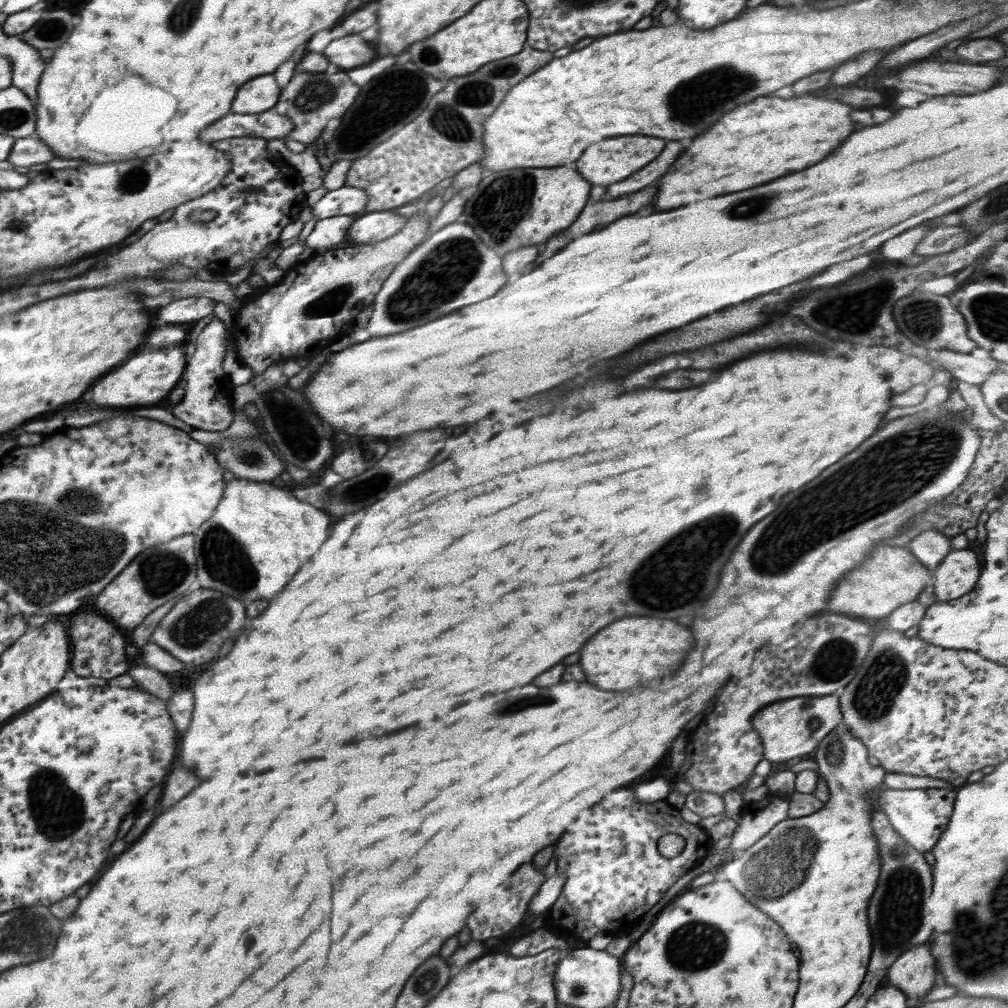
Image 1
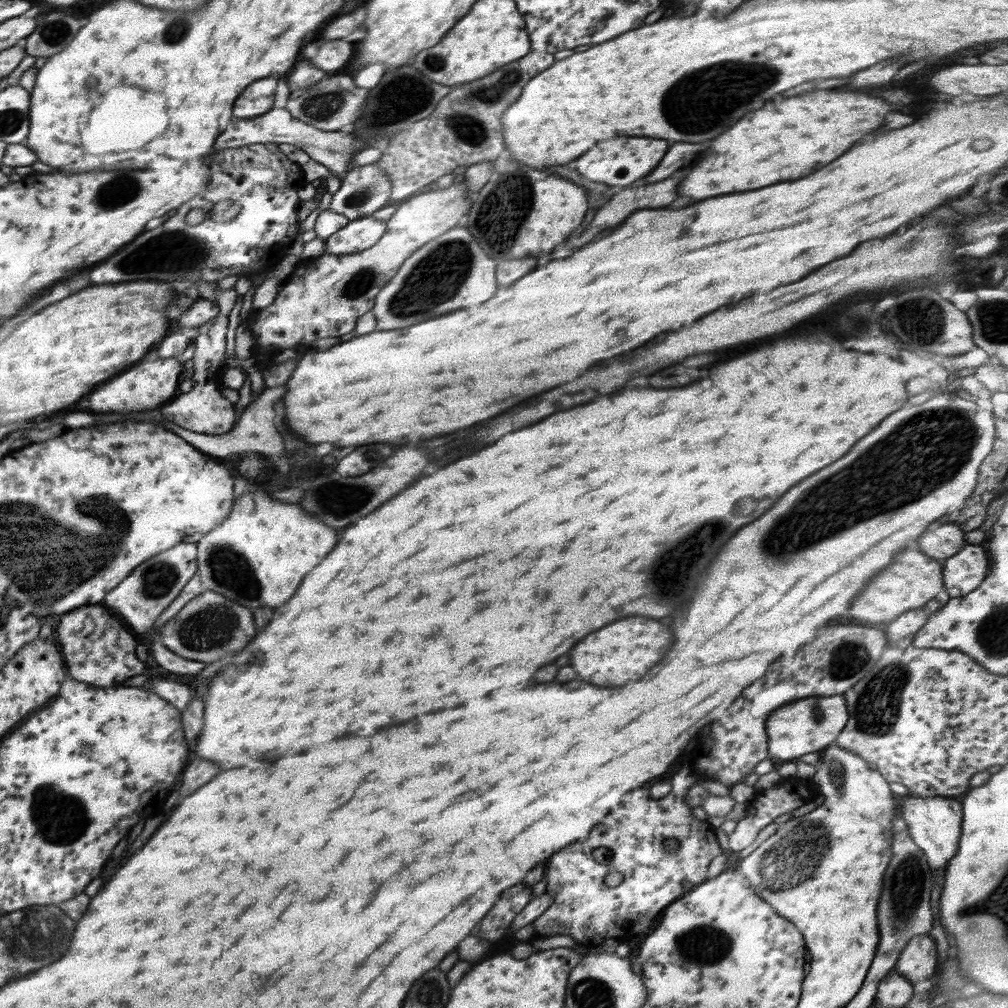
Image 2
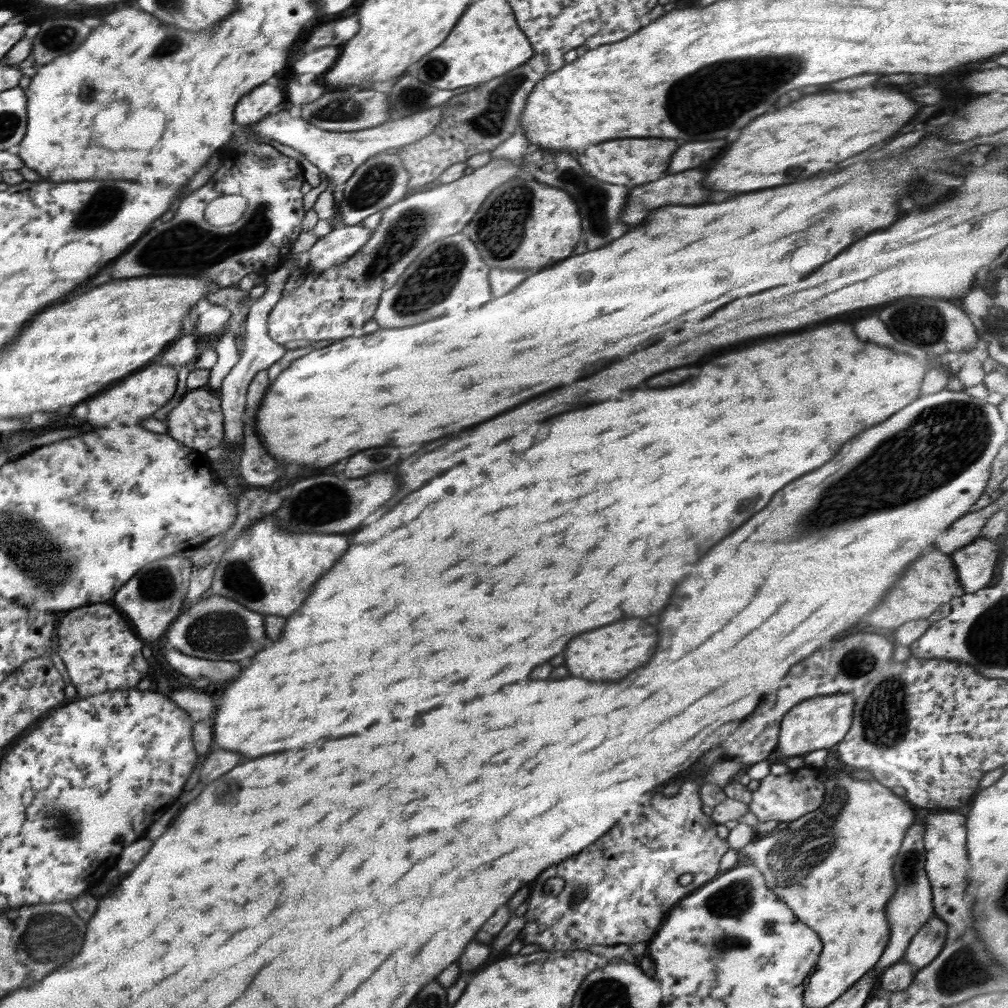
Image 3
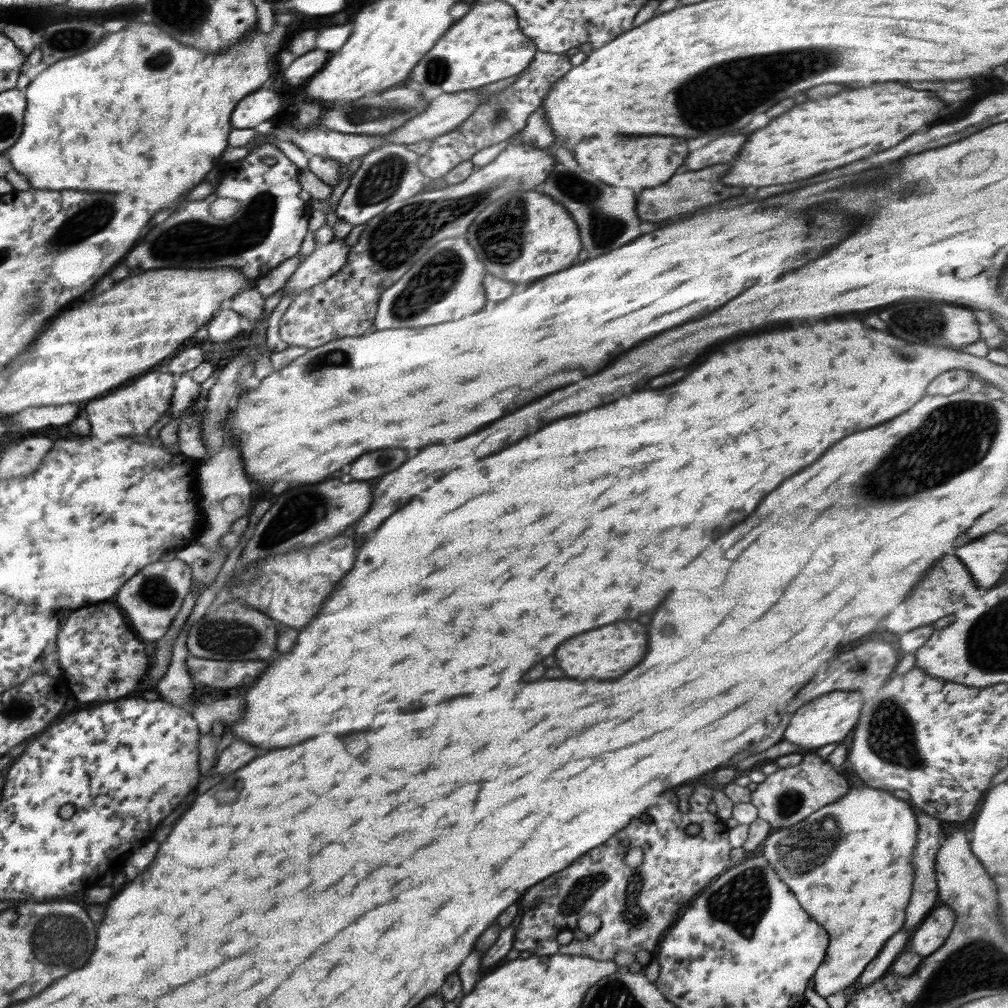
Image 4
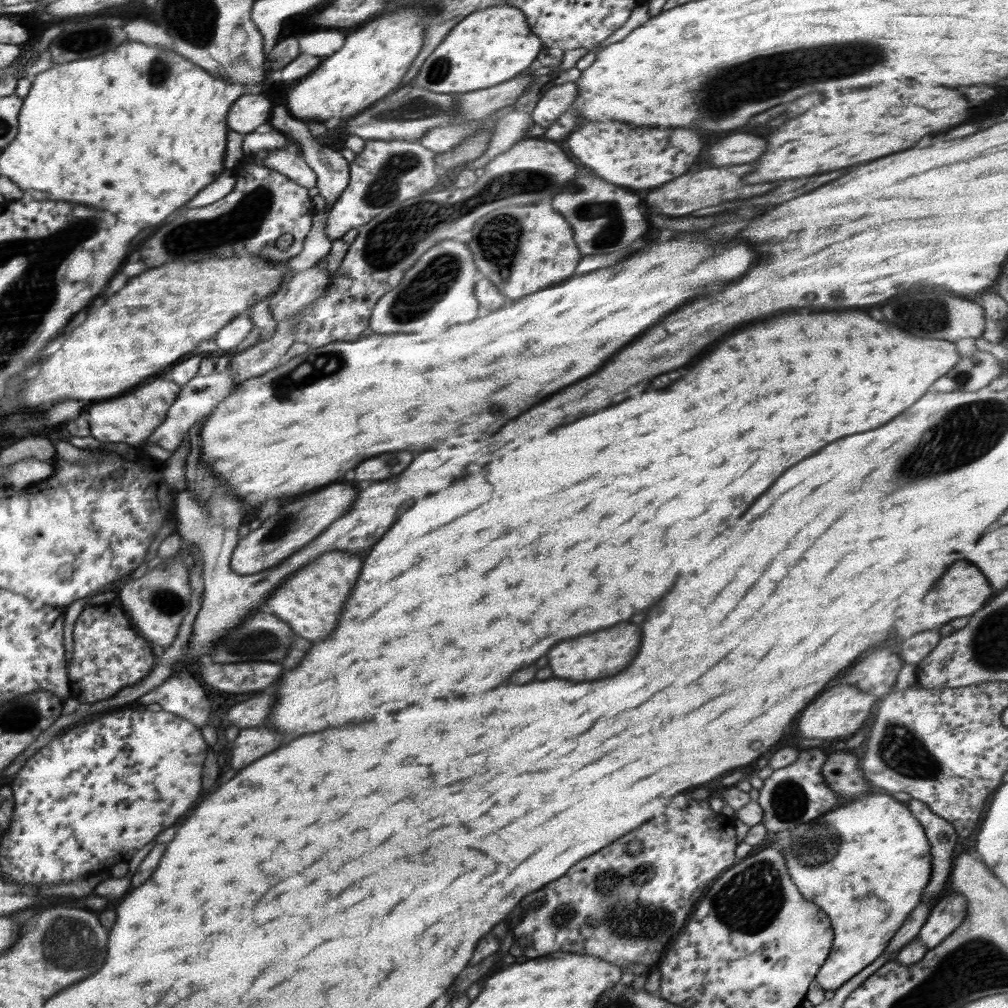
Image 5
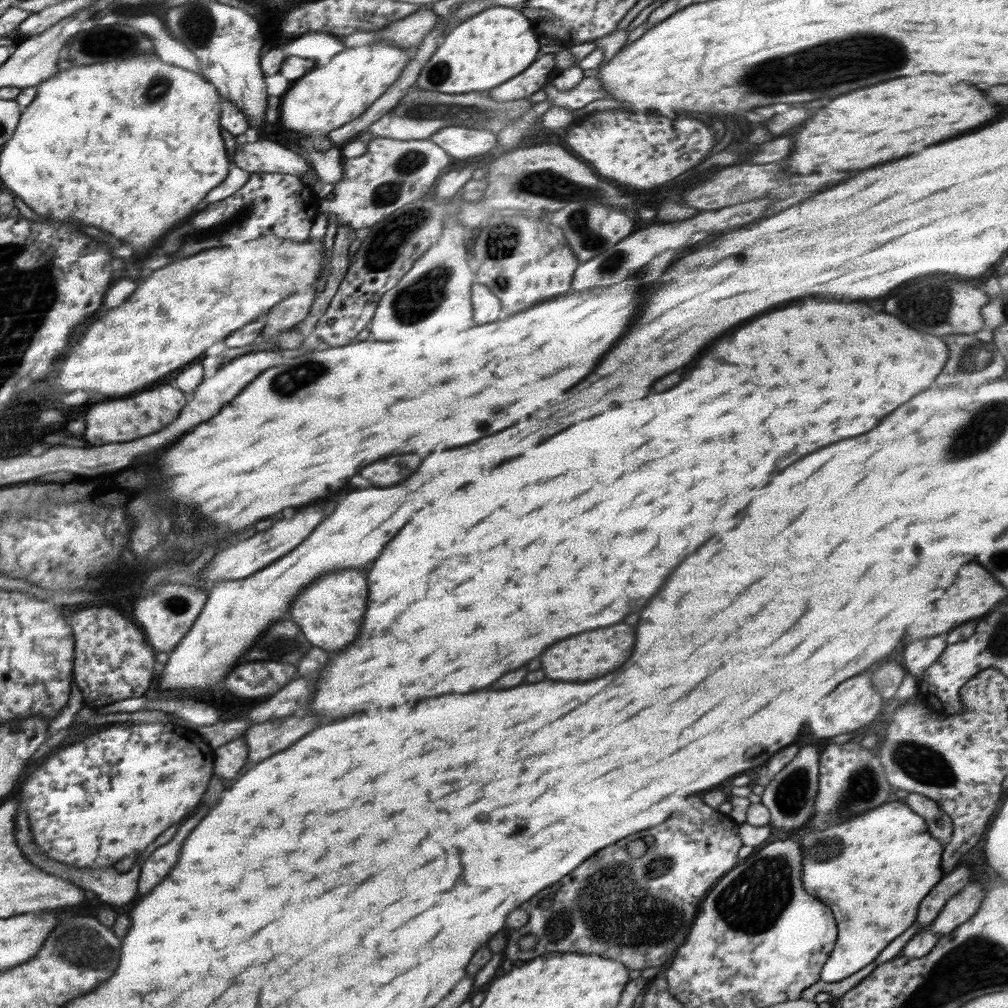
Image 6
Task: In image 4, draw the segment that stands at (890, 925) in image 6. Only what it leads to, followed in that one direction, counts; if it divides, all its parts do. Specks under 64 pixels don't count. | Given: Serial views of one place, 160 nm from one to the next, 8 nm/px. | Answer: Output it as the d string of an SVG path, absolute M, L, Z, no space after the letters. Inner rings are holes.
M852 788L840 800L826 805L820 810L813 812L810 816L806 817L803 821L785 828L772 830L766 839L766 844L763 849L763 855L770 863L770 866L776 870L776 874L780 876L782 882L786 882L790 886L790 890L796 894L798 902L802 904L802 908L828 932L830 936L830 946L828 946L828 954L824 958L824 962L814 974L814 988L818 996L826 998L832 996L840 990L844 990L854 983L855 980L864 972L864 969L880 954L883 949L882 946L886 944L886 938L890 938L892 934L896 934L902 926L904 926L904 910L908 906L910 894L912 894L912 880L914 880L914 868L912 868L912 854L914 854L914 846L916 846L916 834L918 834L918 824L916 824L916 816L912 812L909 802L894 798L892 792L886 790L872 790L872 788Z

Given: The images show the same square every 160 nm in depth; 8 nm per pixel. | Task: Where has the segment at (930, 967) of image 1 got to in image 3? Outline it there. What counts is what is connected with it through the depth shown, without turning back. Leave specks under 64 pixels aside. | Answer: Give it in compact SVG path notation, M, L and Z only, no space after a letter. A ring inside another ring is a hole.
M930 917L912 937L902 960L918 970L928 966L940 954L946 937L947 924L940 917Z

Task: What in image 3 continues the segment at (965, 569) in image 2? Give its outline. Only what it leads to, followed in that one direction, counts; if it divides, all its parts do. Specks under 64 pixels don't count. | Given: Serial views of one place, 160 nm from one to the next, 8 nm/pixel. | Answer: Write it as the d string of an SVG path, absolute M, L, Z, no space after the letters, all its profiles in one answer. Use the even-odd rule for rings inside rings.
M980 536L952 554L962 590L968 594L987 586L998 562L998 544Z

